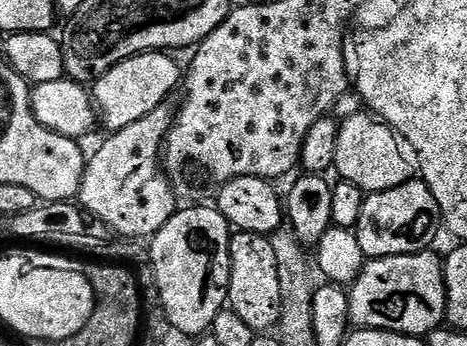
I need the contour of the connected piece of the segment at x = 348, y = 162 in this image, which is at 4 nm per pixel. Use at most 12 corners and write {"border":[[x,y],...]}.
{"border":[[373,113],[341,118],[333,172],[367,195],[412,177]]}

